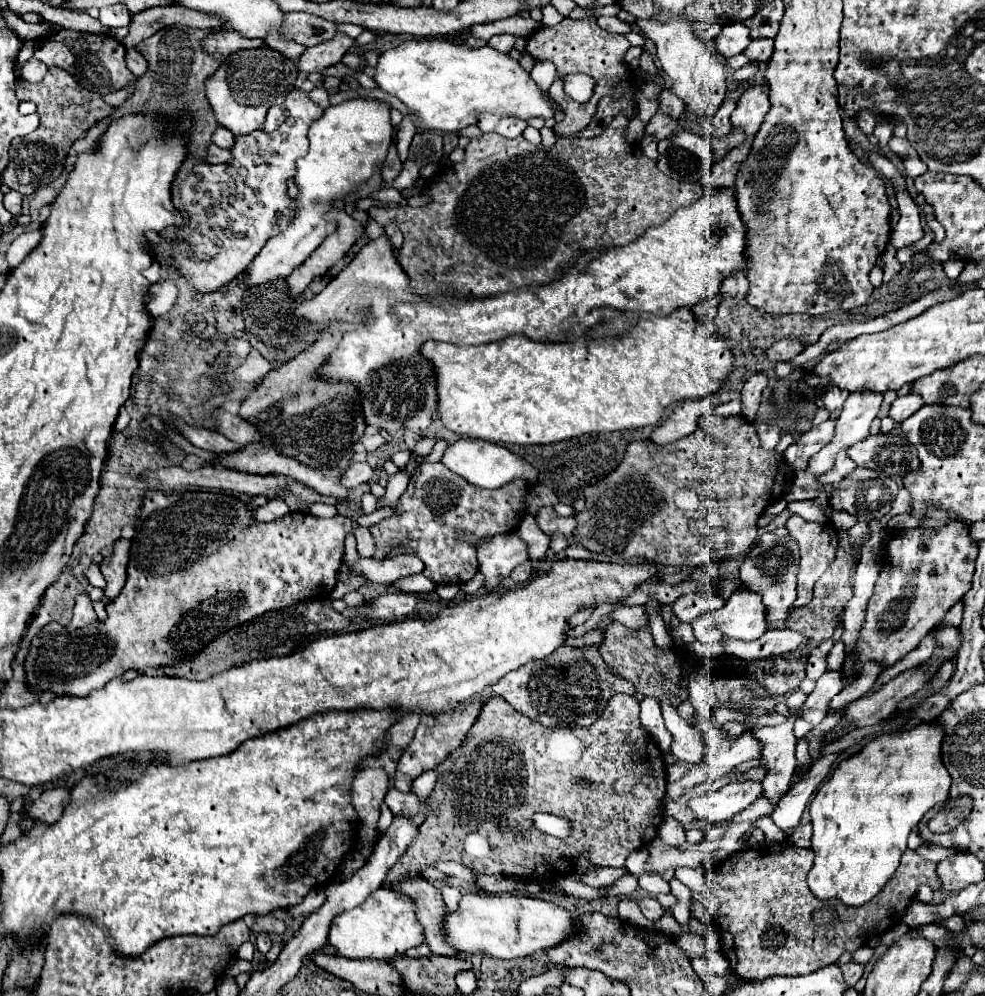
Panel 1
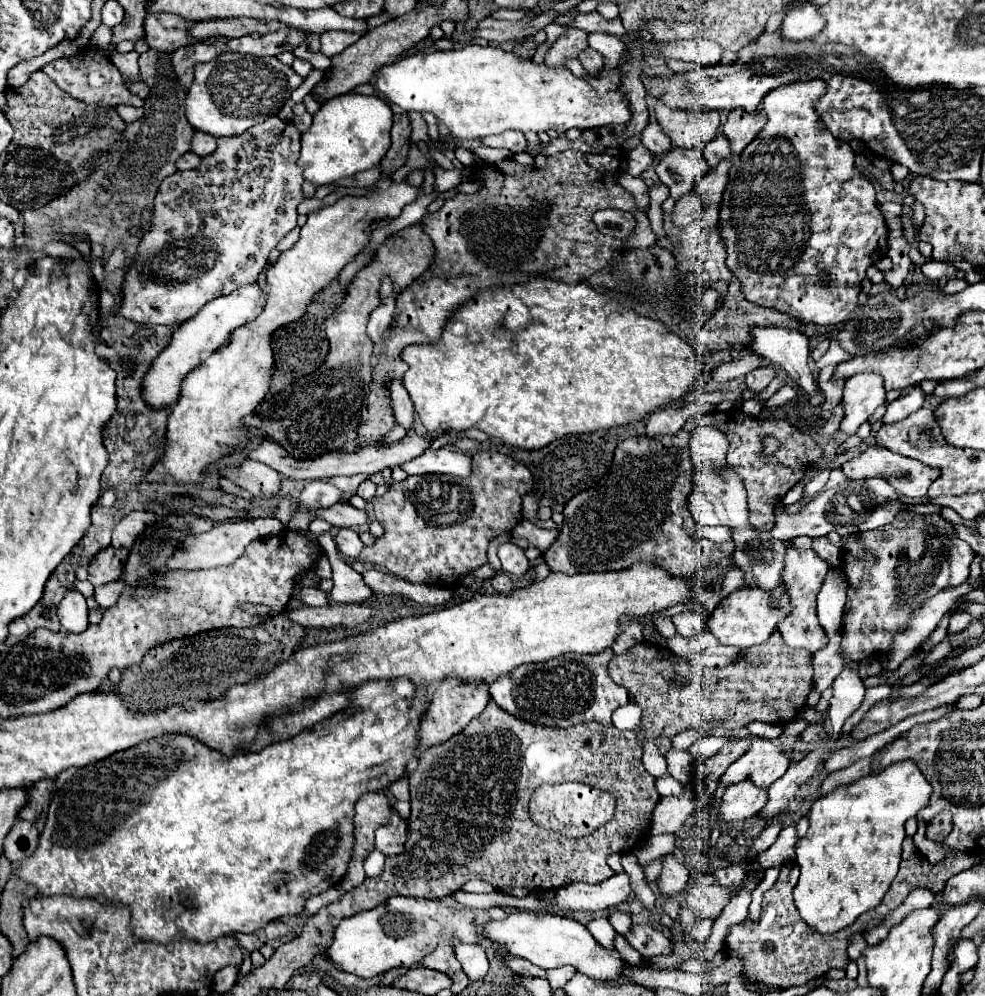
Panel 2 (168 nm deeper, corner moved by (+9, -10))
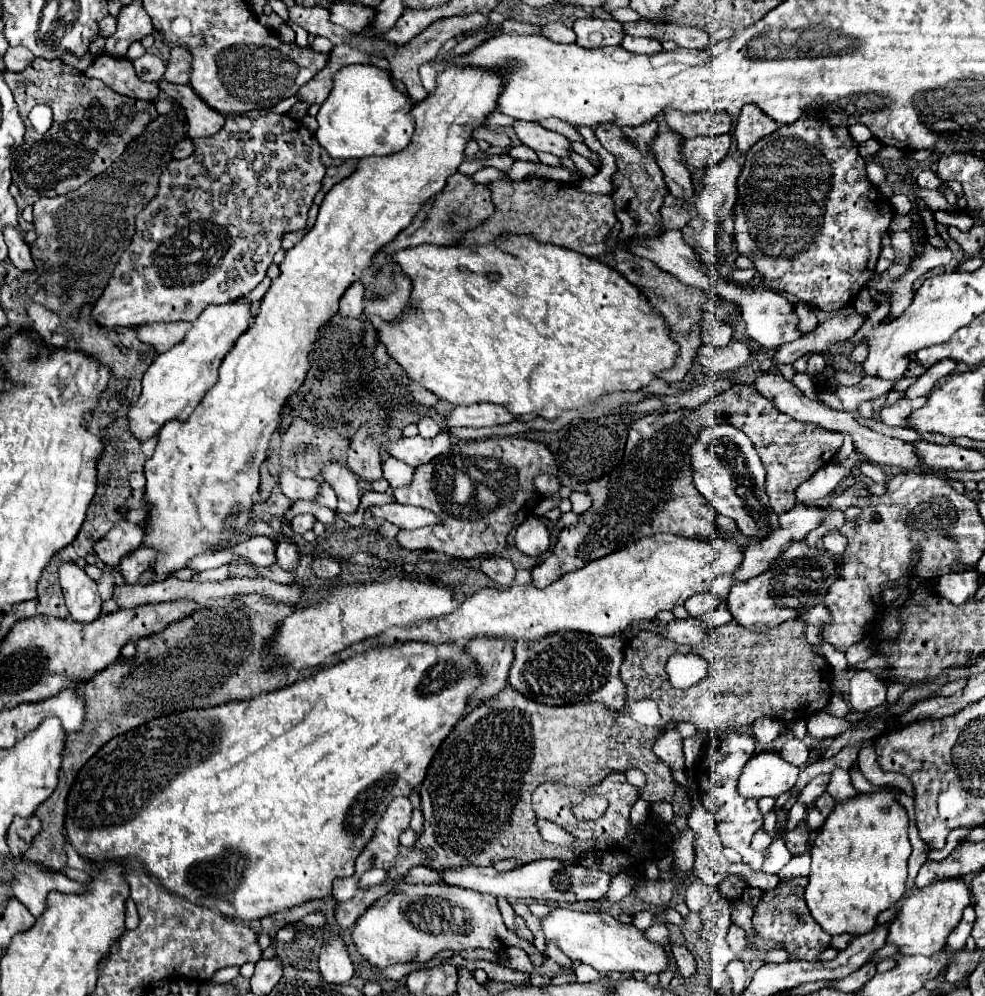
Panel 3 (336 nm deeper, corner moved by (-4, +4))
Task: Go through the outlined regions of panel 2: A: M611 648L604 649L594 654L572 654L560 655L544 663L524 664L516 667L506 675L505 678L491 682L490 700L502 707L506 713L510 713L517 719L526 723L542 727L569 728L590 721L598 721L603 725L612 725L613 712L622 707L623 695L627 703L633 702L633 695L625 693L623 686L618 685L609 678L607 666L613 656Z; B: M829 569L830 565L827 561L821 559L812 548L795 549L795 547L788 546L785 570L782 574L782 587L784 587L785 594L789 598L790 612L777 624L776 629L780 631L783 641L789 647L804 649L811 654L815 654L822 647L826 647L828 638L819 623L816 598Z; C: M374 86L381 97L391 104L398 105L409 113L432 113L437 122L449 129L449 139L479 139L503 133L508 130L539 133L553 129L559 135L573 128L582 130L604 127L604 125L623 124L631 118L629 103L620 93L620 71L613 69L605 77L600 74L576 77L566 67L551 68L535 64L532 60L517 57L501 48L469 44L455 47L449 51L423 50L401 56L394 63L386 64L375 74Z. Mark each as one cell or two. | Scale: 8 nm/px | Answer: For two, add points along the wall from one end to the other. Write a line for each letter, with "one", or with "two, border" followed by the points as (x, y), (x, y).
A: one
B: one
C: one

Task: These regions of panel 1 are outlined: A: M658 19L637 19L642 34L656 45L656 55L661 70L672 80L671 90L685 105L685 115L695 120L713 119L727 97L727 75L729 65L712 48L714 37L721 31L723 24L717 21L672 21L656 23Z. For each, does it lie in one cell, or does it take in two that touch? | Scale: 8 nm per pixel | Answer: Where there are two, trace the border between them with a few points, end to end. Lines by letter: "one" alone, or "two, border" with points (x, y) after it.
A: two, border (692, 23), (692, 30), (706, 43), (711, 45)

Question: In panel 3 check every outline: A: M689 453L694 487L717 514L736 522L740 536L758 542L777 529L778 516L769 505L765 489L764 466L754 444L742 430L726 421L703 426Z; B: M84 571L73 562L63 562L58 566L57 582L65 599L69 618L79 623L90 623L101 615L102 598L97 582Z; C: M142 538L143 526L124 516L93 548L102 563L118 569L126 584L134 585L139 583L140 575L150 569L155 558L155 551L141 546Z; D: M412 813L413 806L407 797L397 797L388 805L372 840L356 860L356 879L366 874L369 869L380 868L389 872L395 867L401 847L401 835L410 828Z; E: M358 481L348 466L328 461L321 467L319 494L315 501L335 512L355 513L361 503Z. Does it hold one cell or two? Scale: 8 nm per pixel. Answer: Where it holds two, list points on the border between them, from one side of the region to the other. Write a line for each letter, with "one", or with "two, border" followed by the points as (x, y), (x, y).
A: one
B: one
C: two, border (140, 546), (126, 554), (117, 563), (116, 567)
D: one
E: two, border (320, 479), (335, 493), (337, 509)

